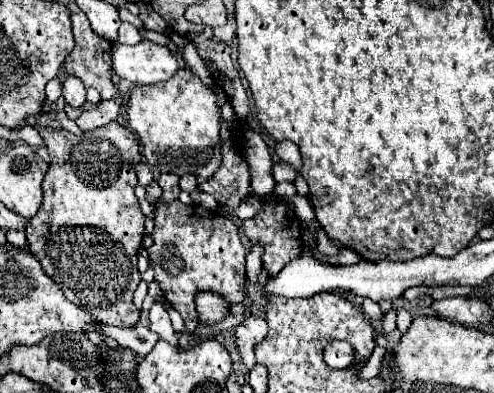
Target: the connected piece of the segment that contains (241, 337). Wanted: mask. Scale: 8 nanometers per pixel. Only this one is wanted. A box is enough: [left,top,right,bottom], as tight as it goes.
[235,316,269,368]

